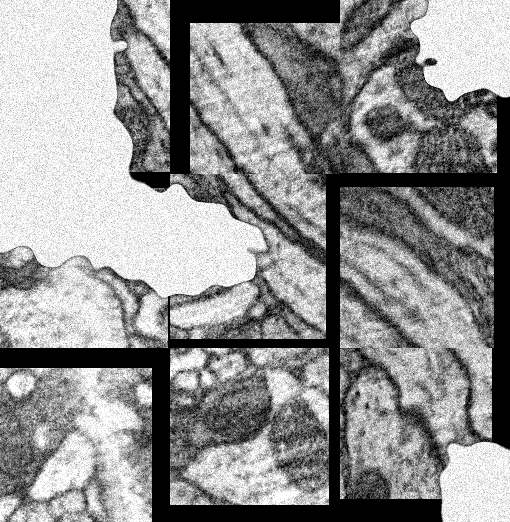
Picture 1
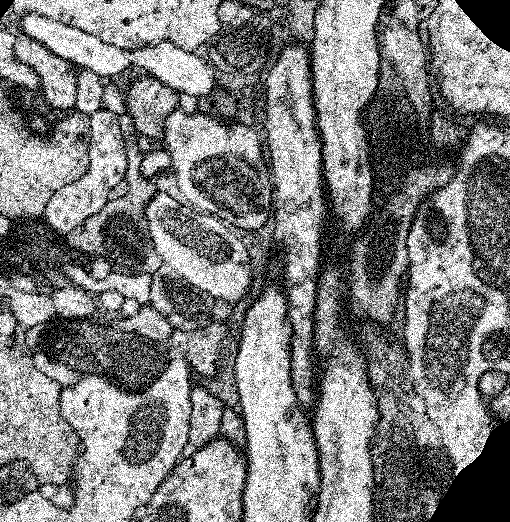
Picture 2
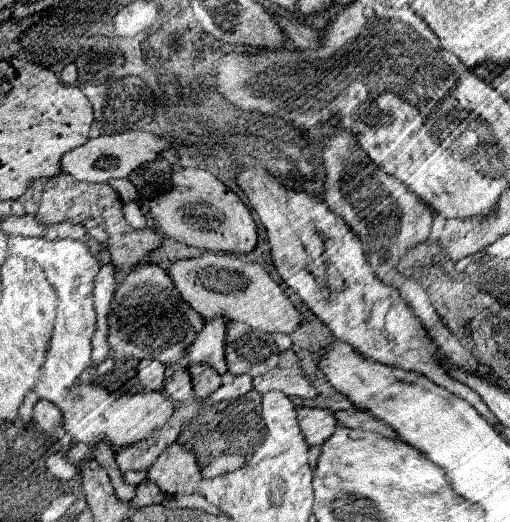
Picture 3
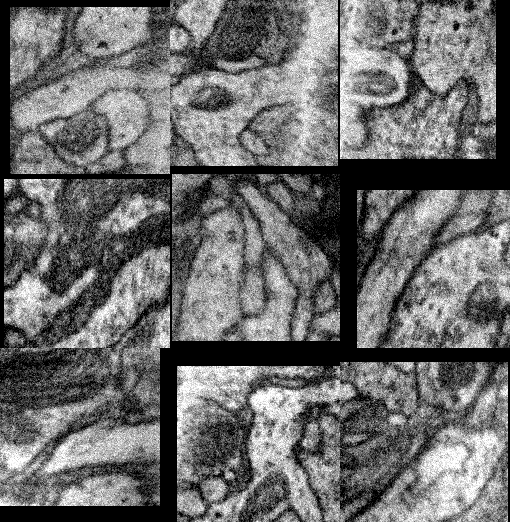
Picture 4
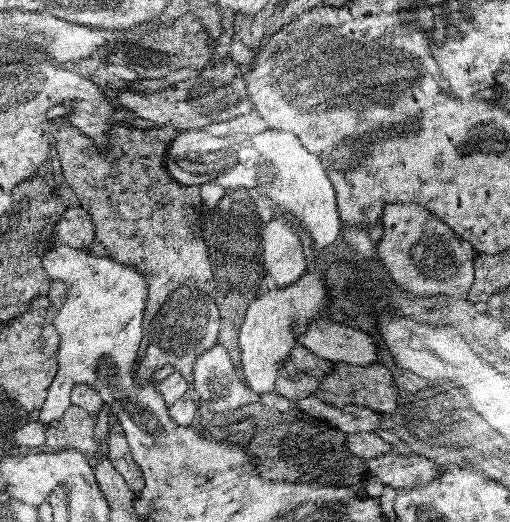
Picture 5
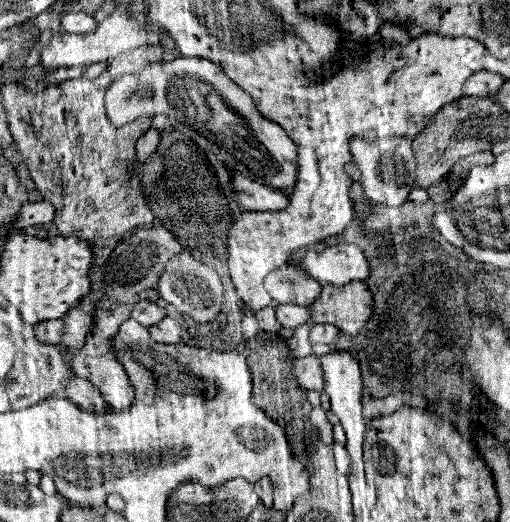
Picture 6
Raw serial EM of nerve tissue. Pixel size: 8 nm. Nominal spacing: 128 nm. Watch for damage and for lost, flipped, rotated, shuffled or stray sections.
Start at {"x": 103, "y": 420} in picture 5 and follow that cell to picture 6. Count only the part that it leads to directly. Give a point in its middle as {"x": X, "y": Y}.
{"x": 96, "y": 185}

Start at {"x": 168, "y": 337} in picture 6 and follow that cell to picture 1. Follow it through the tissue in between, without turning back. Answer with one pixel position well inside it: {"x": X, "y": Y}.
{"x": 186, "y": 382}

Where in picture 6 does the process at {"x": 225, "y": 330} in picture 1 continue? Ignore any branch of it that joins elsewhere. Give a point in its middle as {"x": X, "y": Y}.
{"x": 291, "y": 316}

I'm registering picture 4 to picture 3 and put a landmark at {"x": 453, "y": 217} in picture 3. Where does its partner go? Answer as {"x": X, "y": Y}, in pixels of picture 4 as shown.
{"x": 403, "y": 369}

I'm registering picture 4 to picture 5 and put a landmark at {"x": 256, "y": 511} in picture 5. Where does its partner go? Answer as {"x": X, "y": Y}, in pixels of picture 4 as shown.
{"x": 274, "y": 86}

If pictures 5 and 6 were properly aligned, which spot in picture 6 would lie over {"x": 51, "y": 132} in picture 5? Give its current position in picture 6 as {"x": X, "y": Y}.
{"x": 8, "y": 111}

